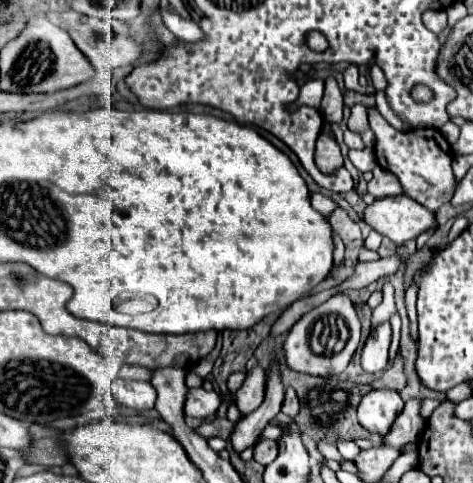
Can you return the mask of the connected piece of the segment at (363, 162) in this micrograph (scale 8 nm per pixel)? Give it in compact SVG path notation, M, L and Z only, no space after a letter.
M364 149L364 151L350 151L348 157L350 157L350 161L354 163L354 167L356 167L360 173L372 171L372 169L376 167L376 159L374 159L374 151L372 151L372 149Z

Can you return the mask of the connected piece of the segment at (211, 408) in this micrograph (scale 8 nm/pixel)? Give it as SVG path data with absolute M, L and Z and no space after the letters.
M198 387L198 389L194 389L194 391L188 391L184 411L186 411L186 415L190 415L190 417L206 419L206 417L216 415L220 403L222 403L222 399L220 399L214 391L204 391L202 387Z

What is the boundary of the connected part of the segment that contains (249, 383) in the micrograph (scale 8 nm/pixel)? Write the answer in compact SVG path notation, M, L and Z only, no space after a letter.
M260 365L246 373L244 385L238 389L238 397L234 397L238 401L236 407L238 407L240 413L248 415L262 405L264 395L266 395L266 381L268 381L266 373Z

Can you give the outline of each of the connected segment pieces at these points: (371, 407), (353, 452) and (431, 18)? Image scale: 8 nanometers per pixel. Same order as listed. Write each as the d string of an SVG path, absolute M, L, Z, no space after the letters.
M392 389L370 391L362 397L358 405L358 421L370 433L378 433L386 437L394 425L394 419L400 415L404 401Z
M344 441L344 443L336 445L336 447L338 447L338 451L342 453L342 457L346 457L346 459L350 459L350 461L360 455L360 447L358 447L354 441Z
M426 11L424 15L422 15L422 21L424 21L424 25L432 31L432 33L440 33L440 31L444 31L446 29L446 11Z

